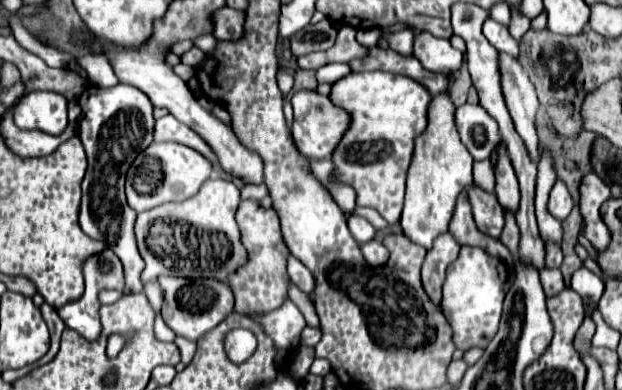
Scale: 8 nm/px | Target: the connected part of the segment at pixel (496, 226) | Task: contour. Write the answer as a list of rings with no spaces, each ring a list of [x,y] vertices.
[[[471,186],[467,192],[467,200],[471,204],[473,210],[473,220],[475,226],[479,228],[479,232],[497,238],[503,230],[503,206],[495,200],[495,194],[489,194],[485,190],[481,190],[479,186]]]

